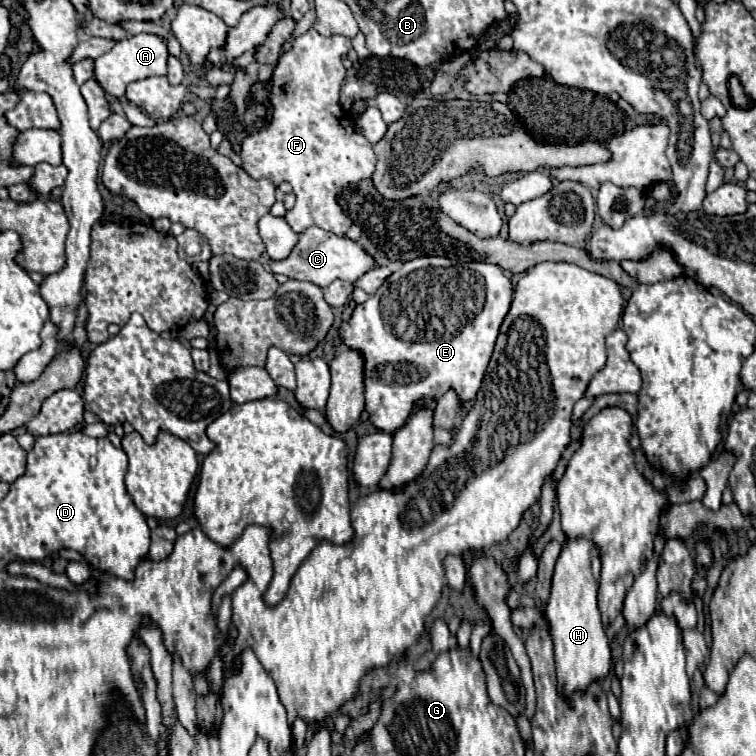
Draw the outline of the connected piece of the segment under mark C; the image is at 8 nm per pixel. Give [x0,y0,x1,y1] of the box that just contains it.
[270,227,374,289]

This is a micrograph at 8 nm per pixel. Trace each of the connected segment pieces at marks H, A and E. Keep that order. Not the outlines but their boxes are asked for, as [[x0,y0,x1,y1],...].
[[544,537,612,695],[94,33,168,97],[340,257,514,433]]

